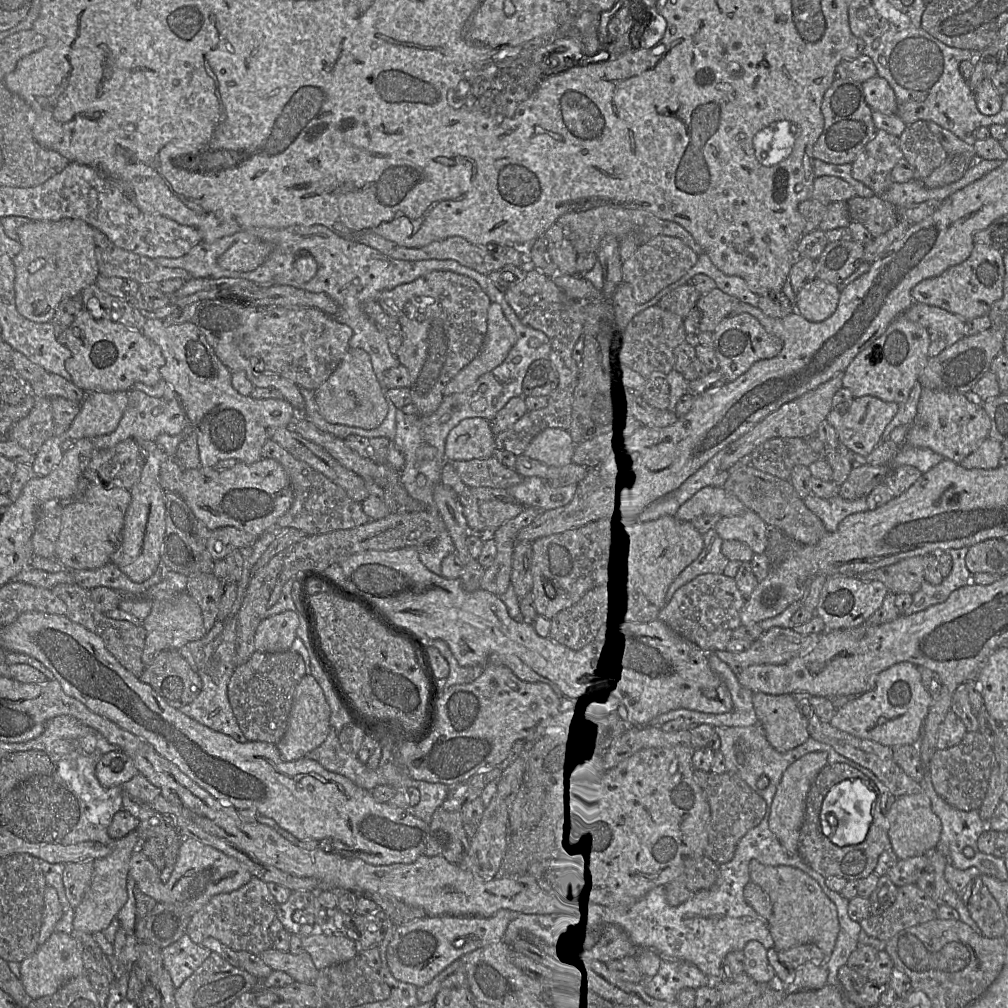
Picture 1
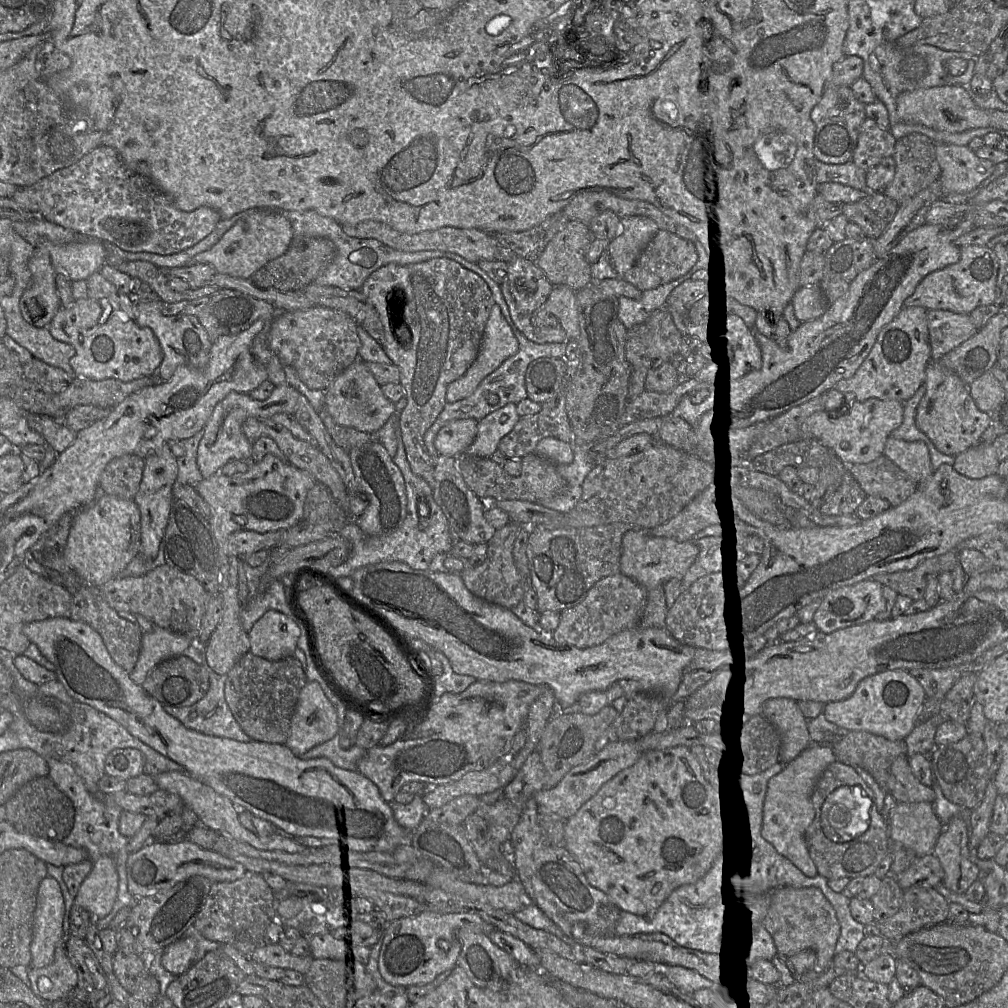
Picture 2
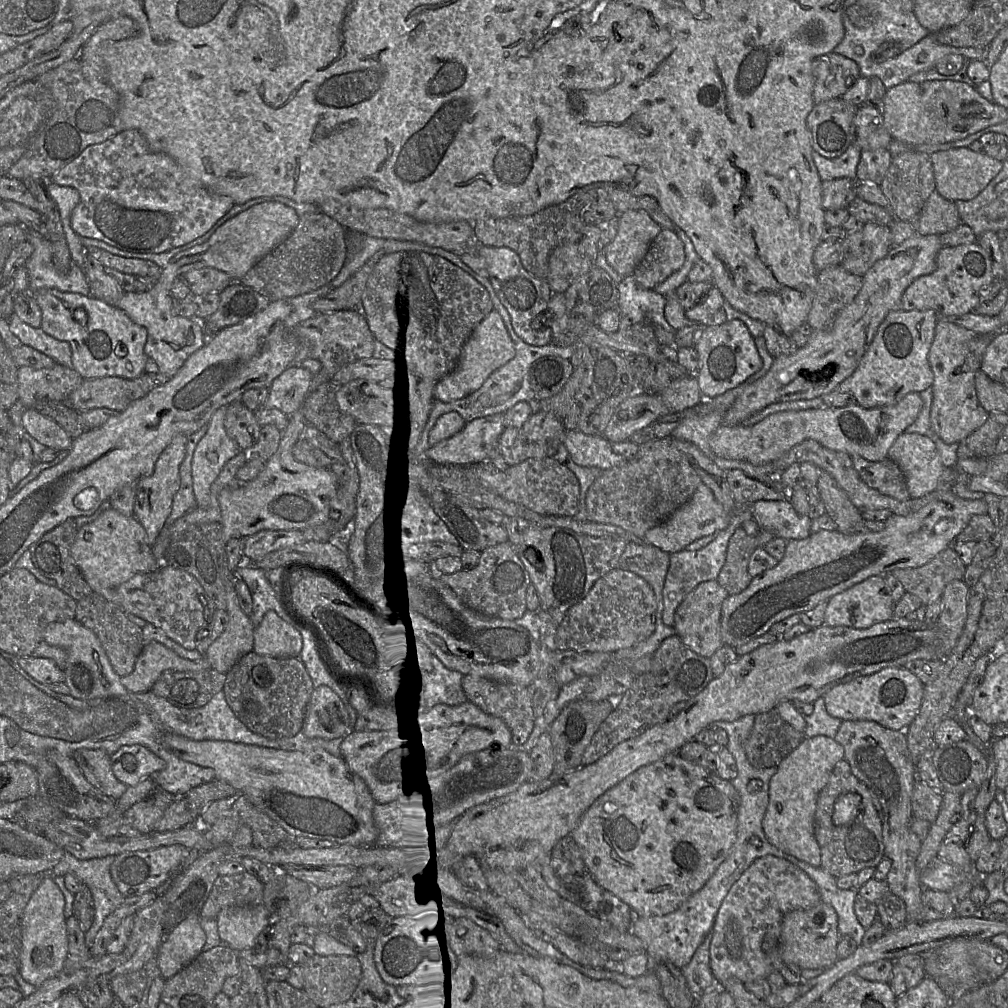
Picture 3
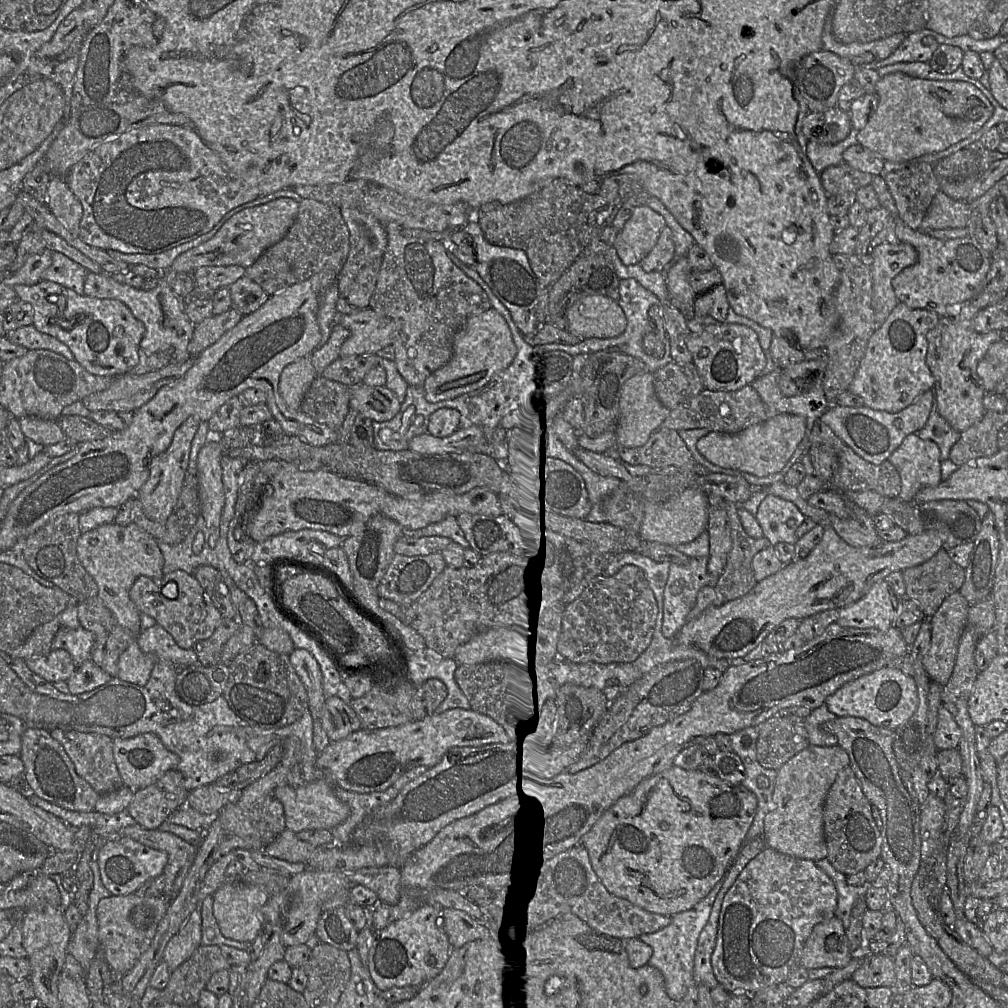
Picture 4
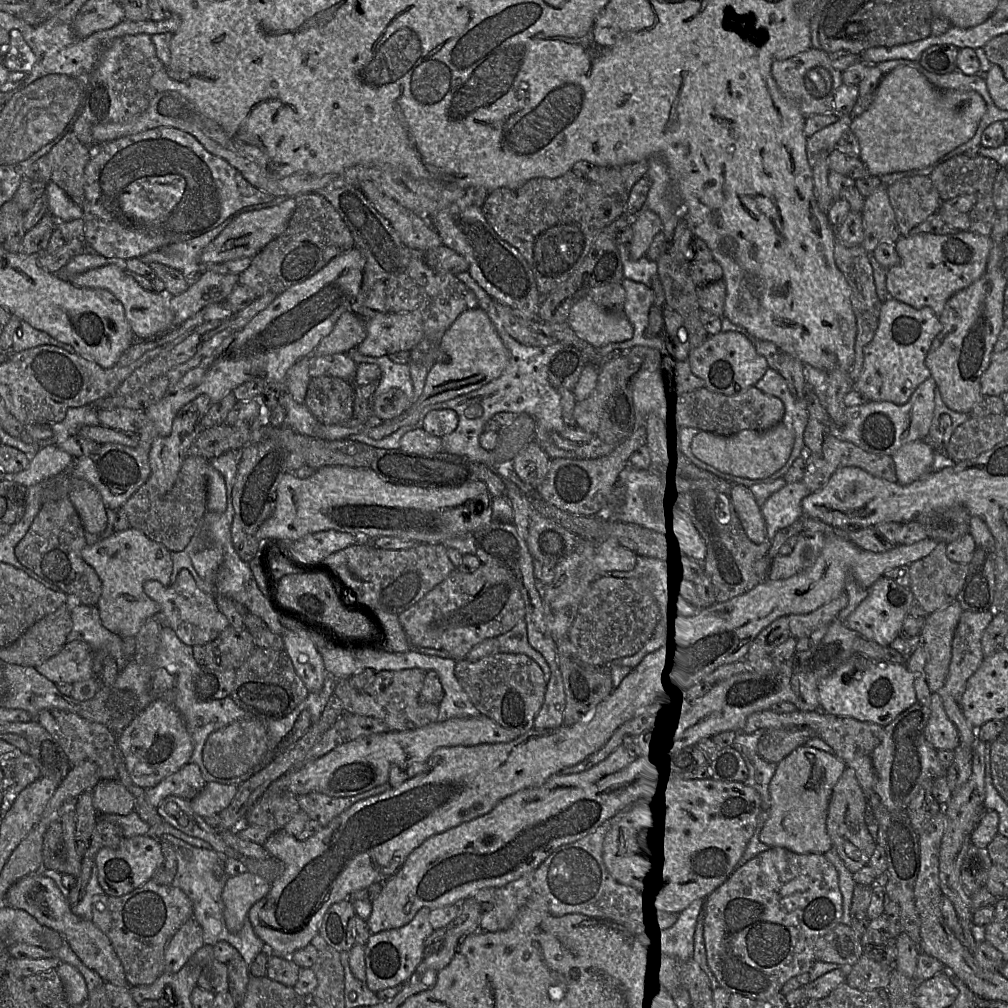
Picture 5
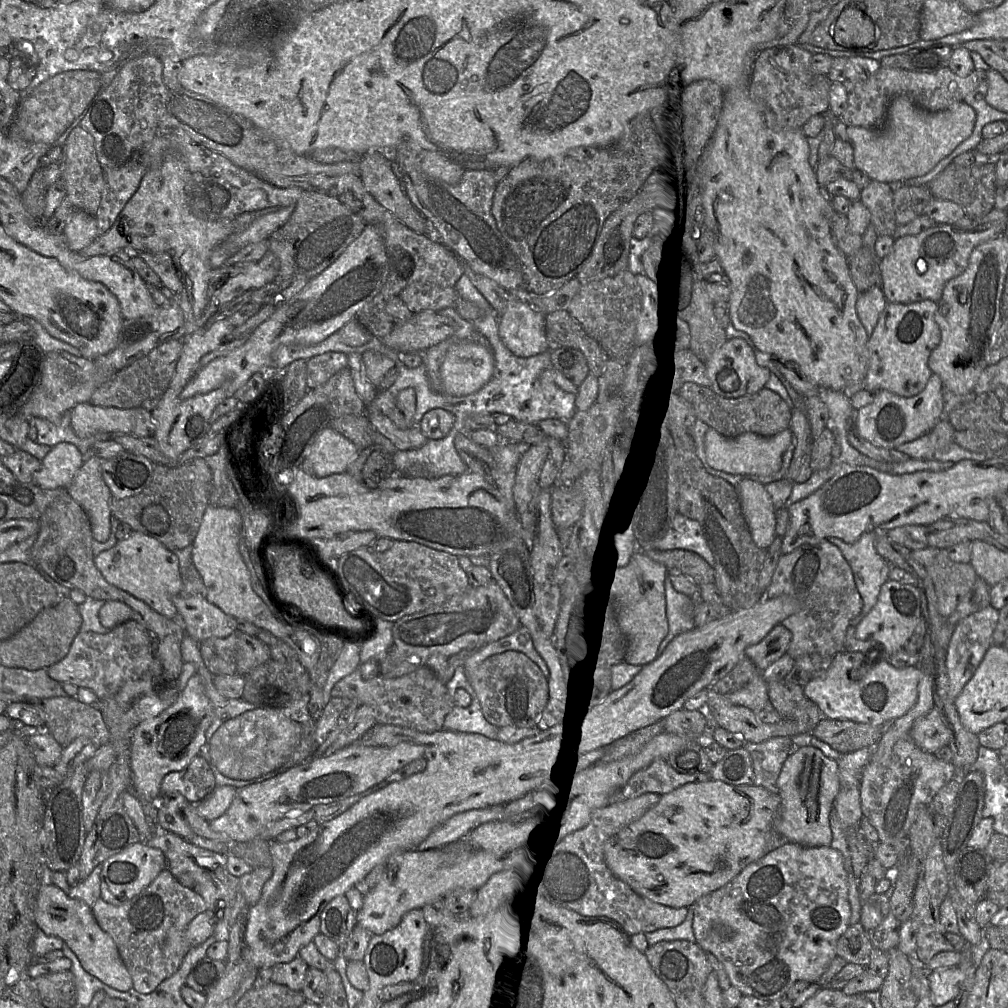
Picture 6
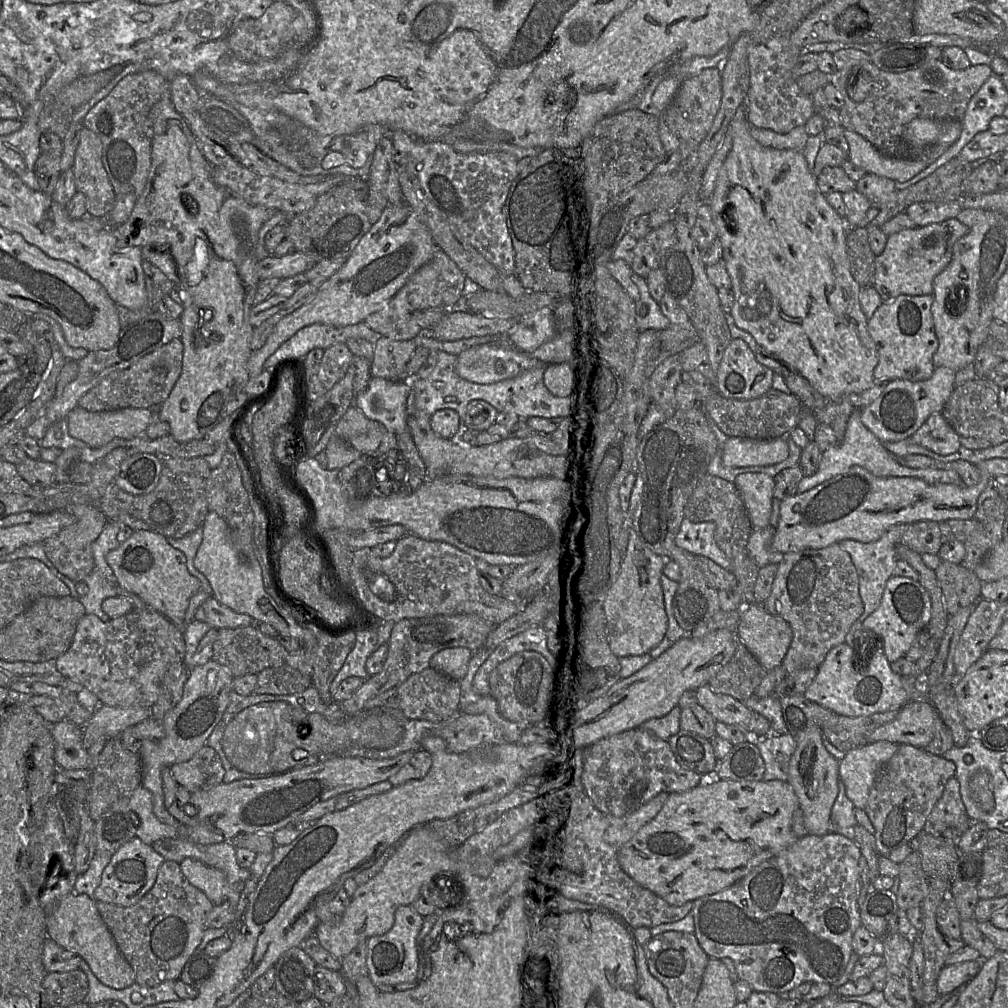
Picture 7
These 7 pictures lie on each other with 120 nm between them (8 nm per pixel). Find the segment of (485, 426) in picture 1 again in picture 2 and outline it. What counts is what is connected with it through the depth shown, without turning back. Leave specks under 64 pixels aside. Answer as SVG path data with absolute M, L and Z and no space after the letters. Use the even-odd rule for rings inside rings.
M471 418L449 422L437 434L435 446L441 455L461 457L477 434L478 421Z

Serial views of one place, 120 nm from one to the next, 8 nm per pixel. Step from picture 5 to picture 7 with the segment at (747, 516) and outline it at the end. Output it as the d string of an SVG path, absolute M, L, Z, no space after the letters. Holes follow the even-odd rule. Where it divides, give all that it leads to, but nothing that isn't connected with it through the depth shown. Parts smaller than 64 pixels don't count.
M747 472L737 475L734 485L744 503L752 528L769 526L774 499L774 477L765 473Z

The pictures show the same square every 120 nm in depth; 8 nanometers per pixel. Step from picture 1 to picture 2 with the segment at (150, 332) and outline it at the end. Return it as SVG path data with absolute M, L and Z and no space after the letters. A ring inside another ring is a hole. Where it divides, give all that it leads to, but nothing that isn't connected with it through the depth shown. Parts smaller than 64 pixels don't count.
M160 299L135 302L134 321L140 327L150 328L158 339L163 359L158 367L157 375L165 382L173 376L176 368L180 365L199 369L205 367L209 361L212 342L196 316L182 313L175 316L165 316L162 313L163 306L164 302ZM288 383L274 387L266 400L254 400L248 394L230 392L219 401L203 430L204 434L197 448L197 466L203 478L217 474L219 469L232 460L250 461L252 444L242 432L242 424L248 417L270 419L274 414L293 414L296 410L299 392Z

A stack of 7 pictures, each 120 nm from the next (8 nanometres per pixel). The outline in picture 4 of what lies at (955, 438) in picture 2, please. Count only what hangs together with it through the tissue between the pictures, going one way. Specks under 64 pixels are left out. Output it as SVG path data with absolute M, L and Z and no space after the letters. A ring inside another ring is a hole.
M973 302L965 303L951 316L940 317L937 325L927 334L926 362L935 379L938 413L958 432L979 422L986 412L983 404L986 390L977 374L977 366L990 345L1000 340L998 330L987 333L974 330L972 320L979 310Z

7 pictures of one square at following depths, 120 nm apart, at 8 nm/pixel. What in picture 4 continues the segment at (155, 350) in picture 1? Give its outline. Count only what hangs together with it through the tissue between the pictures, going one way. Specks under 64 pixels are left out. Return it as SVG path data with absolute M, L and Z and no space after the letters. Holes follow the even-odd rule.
M41 279L33 285L16 285L17 299L33 307L35 328L66 344L85 370L98 376L129 373L139 361L138 350L145 333L144 324L122 302L79 295L56 282Z

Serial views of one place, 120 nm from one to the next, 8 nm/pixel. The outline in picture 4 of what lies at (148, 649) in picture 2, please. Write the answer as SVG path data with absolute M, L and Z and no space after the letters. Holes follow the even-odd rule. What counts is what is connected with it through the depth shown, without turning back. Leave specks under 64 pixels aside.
M134 641L120 655L117 676L120 680L139 686L147 684L156 657L141 651L137 641Z

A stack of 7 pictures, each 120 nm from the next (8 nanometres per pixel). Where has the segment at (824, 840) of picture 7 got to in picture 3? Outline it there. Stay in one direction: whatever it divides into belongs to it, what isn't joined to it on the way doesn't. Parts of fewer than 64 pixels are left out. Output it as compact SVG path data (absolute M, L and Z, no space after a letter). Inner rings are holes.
M773 855L756 859L734 883L722 902L712 929L710 945L711 971L721 985L730 978L742 983L756 979L767 979L770 974L780 971L782 960L782 920L790 911L808 909L822 902L815 882L799 867L788 860Z

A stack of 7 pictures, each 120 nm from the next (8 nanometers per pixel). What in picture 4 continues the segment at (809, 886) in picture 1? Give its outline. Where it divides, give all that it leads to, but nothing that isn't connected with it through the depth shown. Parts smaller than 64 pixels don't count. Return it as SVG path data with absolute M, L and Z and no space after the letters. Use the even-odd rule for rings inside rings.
M834 916L813 928L805 942L800 965L806 969L841 968L853 957L842 921Z

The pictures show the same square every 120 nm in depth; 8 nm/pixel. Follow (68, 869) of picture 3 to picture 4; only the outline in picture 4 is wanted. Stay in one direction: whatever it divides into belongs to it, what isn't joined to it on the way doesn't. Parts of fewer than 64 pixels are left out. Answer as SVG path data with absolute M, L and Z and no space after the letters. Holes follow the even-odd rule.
M96 855L90 863L93 871L93 887L89 893L88 911L82 917L76 930L72 932L68 945L68 954L72 955L87 972L99 948L97 906L101 899L112 894L101 880L101 874Z

